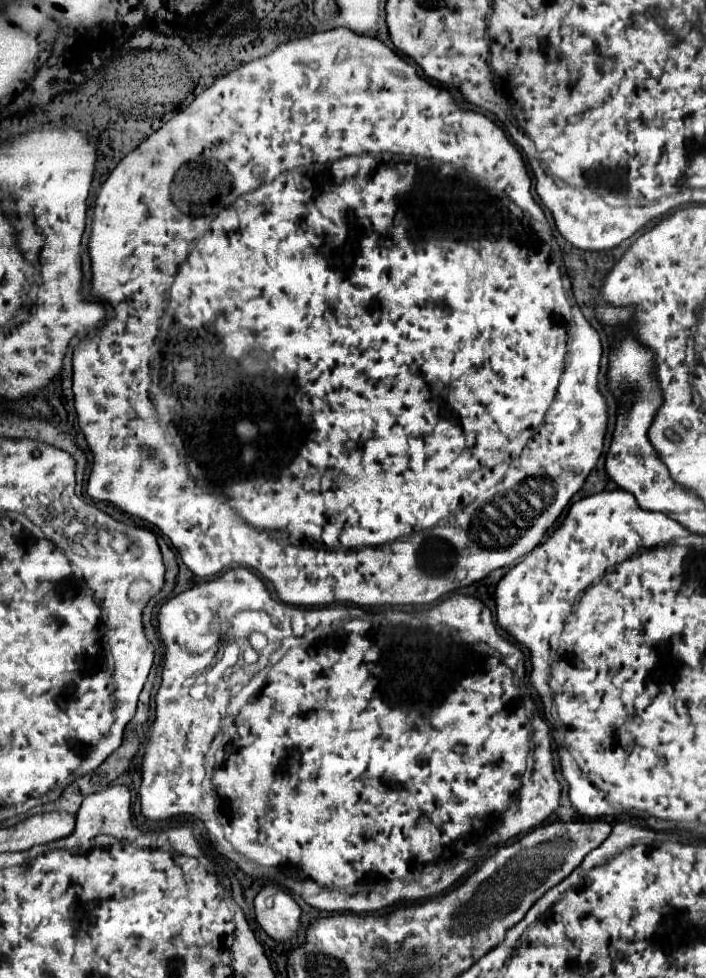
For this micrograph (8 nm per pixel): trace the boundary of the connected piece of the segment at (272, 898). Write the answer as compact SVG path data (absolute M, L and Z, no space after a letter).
M267 884L255 896L255 918L275 940L291 940L299 928L301 908L285 888Z

